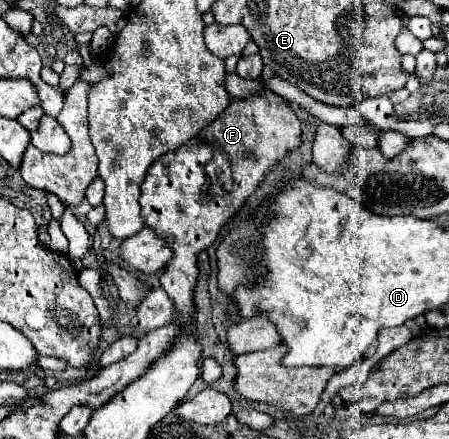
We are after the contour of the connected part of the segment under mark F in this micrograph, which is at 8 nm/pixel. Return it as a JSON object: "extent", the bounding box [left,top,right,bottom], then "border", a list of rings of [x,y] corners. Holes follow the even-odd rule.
{"extent":[140,90,302,328],"border":[[[266,90],[260,96],[250,96],[246,100],[232,100],[228,110],[222,112],[222,116],[218,116],[218,120],[208,124],[198,136],[194,136],[190,142],[186,142],[178,150],[166,152],[164,156],[160,156],[150,166],[148,176],[142,182],[142,196],[140,196],[142,218],[144,218],[146,226],[150,226],[158,232],[158,236],[174,238],[174,242],[172,242],[174,258],[164,268],[164,274],[160,276],[160,284],[170,294],[176,308],[180,310],[180,316],[174,322],[180,324],[182,328],[186,326],[188,316],[194,308],[192,288],[196,286],[196,276],[198,276],[196,254],[206,250],[218,238],[222,226],[244,206],[248,196],[254,194],[258,184],[264,180],[266,172],[272,170],[280,160],[286,158],[286,154],[296,150],[300,144],[302,144],[302,126],[300,126],[300,120],[296,118],[294,110],[278,94]],[[192,176],[204,176],[204,180],[208,178],[208,182],[210,182],[208,194],[194,194],[194,192],[200,192],[200,188],[196,188],[196,186],[192,188]]]}

